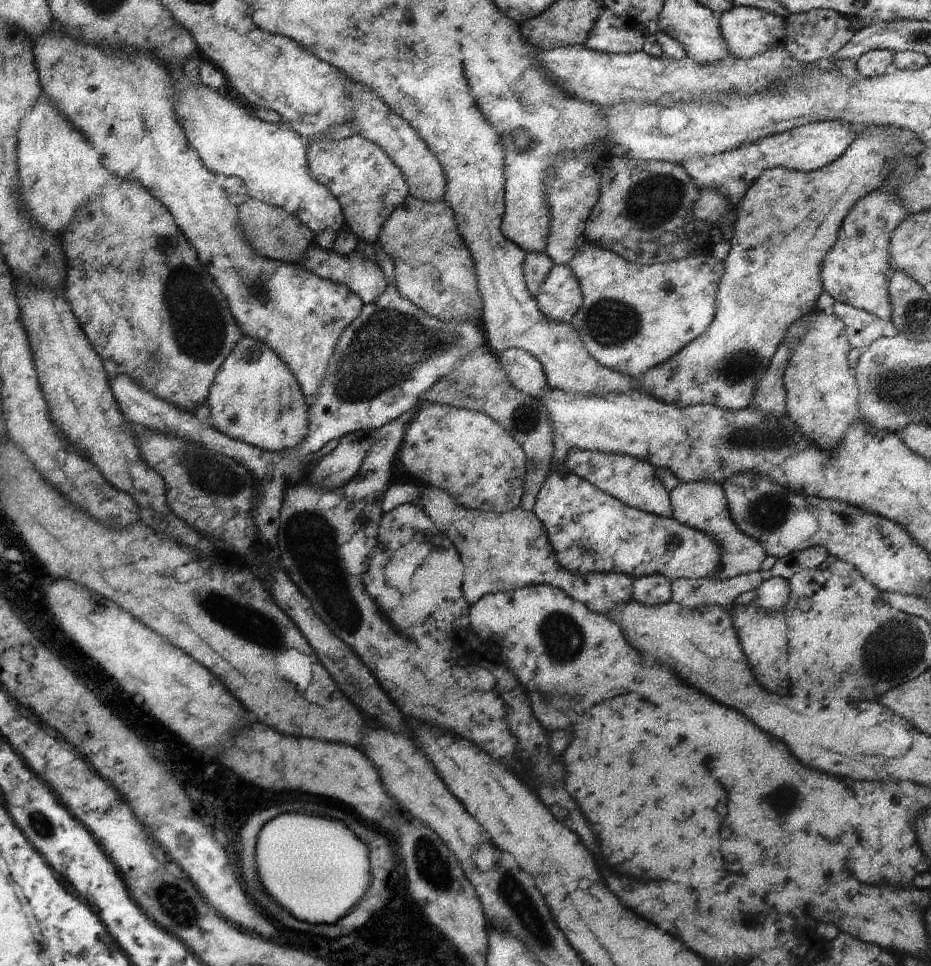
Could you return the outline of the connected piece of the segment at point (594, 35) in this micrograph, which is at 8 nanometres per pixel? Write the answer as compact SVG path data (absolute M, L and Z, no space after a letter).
M602 7L581 45L602 53L632 53L642 50L644 37L641 29L623 22Z

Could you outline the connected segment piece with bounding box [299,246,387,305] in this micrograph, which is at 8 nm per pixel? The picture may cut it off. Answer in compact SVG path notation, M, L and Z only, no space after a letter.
M311 246L304 255L304 262L299 264L322 279L347 286L358 295L363 305L374 301L387 285L384 274L377 263L364 259L355 250L344 257L339 256L333 249L325 250L317 246Z

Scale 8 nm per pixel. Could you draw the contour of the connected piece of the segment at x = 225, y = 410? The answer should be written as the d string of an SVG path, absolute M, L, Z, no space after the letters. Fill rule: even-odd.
M248 336L235 343L215 373L205 405L215 430L257 448L281 448L307 432L308 405L296 378L283 361L262 342ZM287 396L287 404L281 398Z

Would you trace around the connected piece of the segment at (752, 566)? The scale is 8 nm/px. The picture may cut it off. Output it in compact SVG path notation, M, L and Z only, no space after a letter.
M712 480L679 482L668 492L668 499L673 519L710 536L720 548L720 566L712 576L713 579L729 579L760 570L761 562L766 557L765 551L755 539L743 534L731 520L719 483Z

